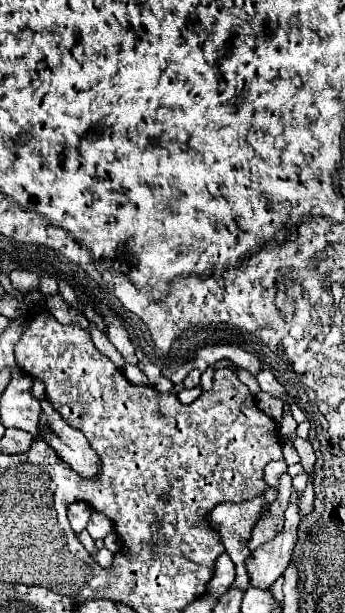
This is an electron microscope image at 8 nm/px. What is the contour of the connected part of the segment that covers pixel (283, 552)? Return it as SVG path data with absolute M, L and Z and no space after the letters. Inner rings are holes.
M292 488L292 497L284 513L284 531L278 533L276 539L260 545L248 559L246 559L246 571L250 577L252 587L266 589L272 585L288 567L294 543L296 543L296 529L300 525L300 515L296 501L298 493Z

